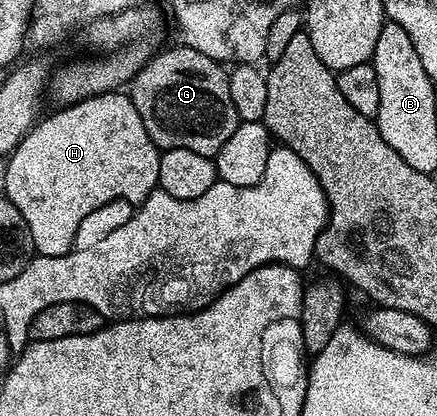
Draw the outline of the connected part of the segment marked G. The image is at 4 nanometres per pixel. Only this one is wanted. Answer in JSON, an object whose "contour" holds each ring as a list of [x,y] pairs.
{"contour":[[[181,43],[175,45],[175,49],[166,49],[147,60],[142,70],[129,82],[129,99],[144,123],[144,131],[148,131],[159,150],[187,149],[196,151],[196,155],[213,157],[220,147],[224,147],[224,143],[228,143],[239,123],[238,112],[232,103],[232,91],[228,91],[230,78],[227,70],[208,55]]]}

